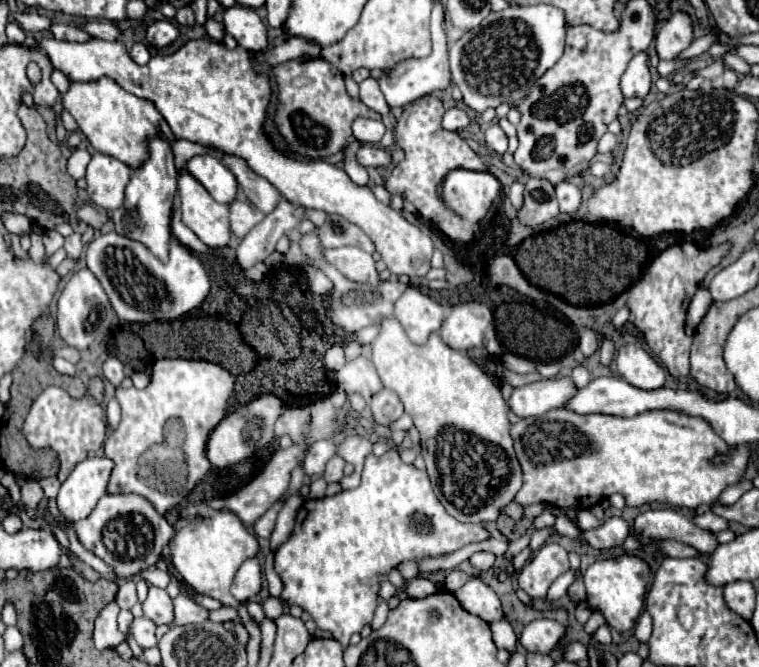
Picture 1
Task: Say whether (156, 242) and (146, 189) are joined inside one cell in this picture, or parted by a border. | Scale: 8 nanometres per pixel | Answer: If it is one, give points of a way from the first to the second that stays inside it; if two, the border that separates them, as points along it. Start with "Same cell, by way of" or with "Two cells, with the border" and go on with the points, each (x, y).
Same cell, by way of (155, 216)

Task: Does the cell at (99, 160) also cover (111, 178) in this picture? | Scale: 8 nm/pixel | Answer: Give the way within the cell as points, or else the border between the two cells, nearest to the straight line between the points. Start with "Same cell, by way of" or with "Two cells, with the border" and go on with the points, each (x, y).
Same cell, by way of (107, 168)

